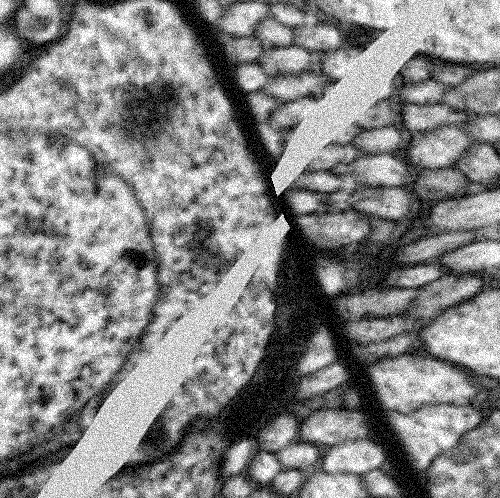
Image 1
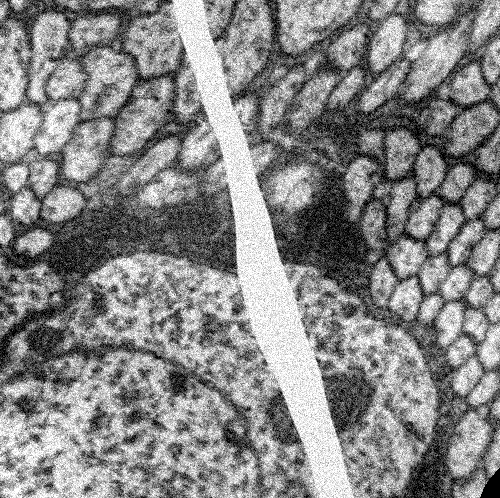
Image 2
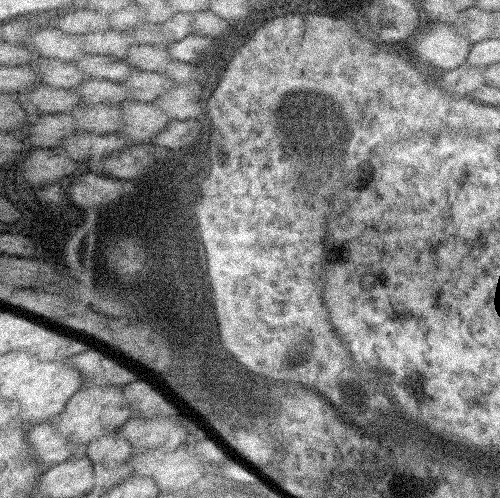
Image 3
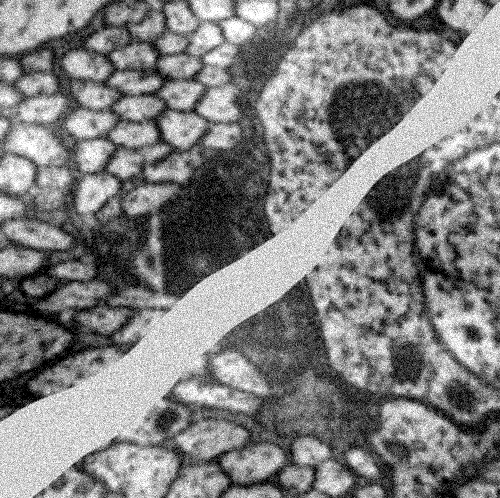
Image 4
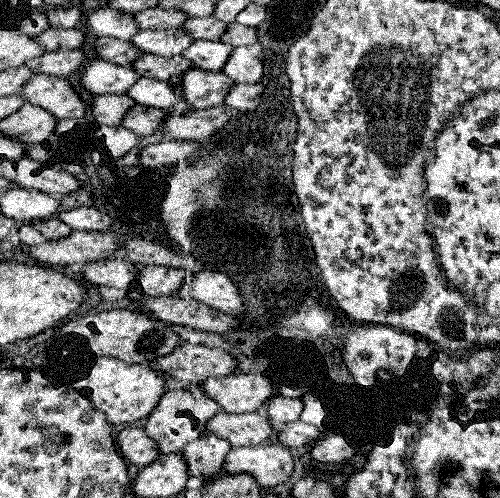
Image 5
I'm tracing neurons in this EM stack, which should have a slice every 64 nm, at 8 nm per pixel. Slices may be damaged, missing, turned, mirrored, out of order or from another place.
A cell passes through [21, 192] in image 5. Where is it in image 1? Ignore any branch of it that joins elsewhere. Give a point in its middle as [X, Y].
[472, 258]

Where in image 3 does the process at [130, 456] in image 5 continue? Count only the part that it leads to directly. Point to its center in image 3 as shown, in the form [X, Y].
[46, 443]

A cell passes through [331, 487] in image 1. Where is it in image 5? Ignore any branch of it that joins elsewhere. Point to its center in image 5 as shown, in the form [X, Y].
[272, 465]

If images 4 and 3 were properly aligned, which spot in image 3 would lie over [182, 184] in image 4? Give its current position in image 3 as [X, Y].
[124, 180]

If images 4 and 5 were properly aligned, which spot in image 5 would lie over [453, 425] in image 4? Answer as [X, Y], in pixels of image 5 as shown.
[446, 359]

